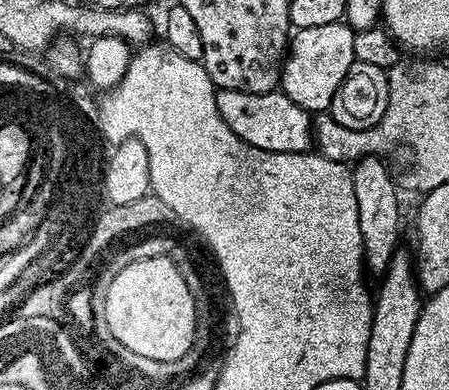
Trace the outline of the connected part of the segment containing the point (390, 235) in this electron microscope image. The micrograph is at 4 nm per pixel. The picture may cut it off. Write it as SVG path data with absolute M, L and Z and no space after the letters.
M376 155L364 156L353 164L350 176L352 177L352 189L356 193L356 213L360 221L360 237L362 238L362 253L364 263L377 273L384 273L392 261L395 251L399 250L398 238L402 235L402 211L398 208L400 190L395 183L392 171L385 167L383 160Z

